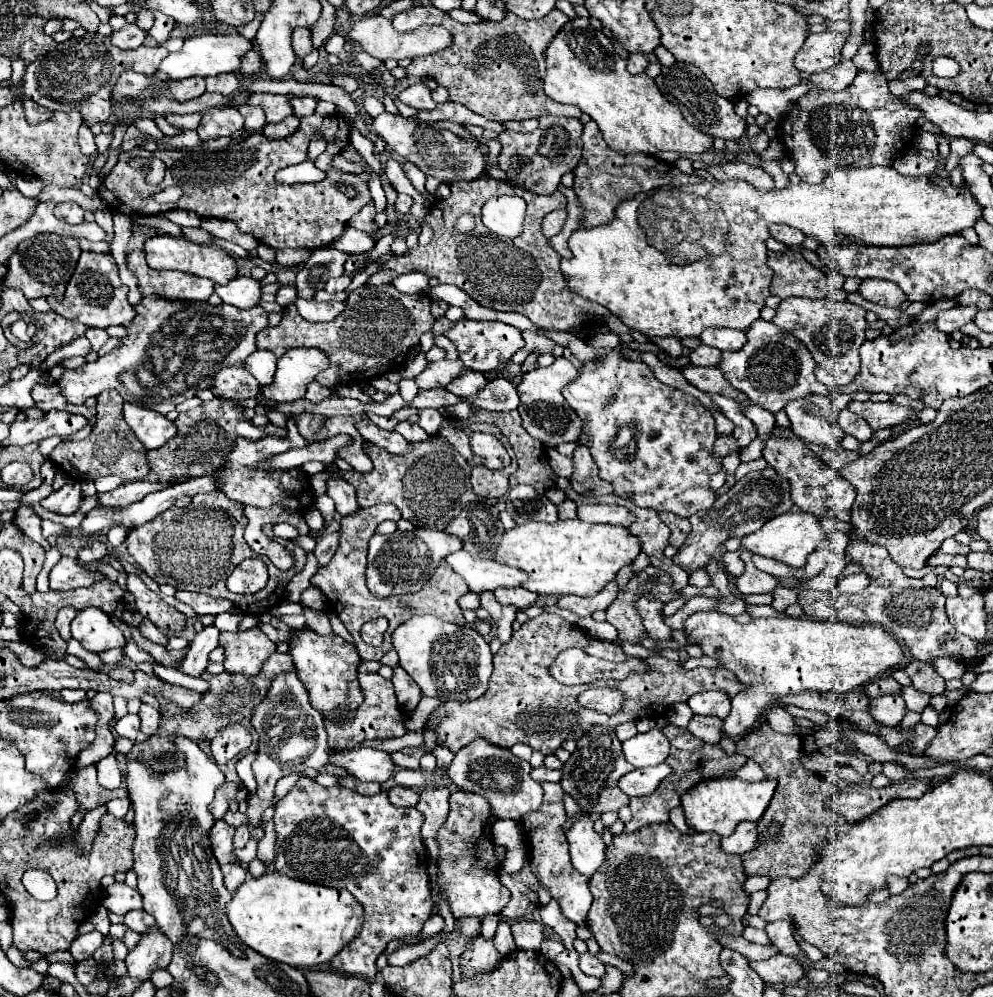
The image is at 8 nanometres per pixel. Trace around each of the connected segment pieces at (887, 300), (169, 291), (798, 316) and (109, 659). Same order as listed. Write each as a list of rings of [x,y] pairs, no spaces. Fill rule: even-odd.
[[[878,278],[862,280],[858,294],[862,294],[866,300],[874,304],[892,306],[892,308],[898,308],[906,300],[906,294],[902,294],[902,288],[898,288],[890,280],[878,280]]]
[[[144,250],[126,254],[126,266],[138,280],[142,296],[160,296],[166,300],[200,300],[206,302],[214,292],[214,282],[186,274],[186,272],[160,272],[146,264]]]
[[[786,298],[780,302],[774,322],[794,334],[806,348],[810,348],[816,360],[816,378],[826,386],[846,386],[860,372],[858,348],[864,342],[866,308],[852,302],[834,302],[830,298],[812,300],[812,298]]]
[[[120,648],[104,651],[99,653],[98,655],[105,664],[109,664],[109,665],[120,664],[121,661],[123,660]]]

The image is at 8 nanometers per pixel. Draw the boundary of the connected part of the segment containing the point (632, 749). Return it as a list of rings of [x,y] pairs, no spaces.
[[[652,728],[646,734],[636,734],[636,738],[626,740],[622,748],[626,760],[632,766],[642,768],[642,766],[656,766],[664,762],[670,750],[670,742],[660,728]]]

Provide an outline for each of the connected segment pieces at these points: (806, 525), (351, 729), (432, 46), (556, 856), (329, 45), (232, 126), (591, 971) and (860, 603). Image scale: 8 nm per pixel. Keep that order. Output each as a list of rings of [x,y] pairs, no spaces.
[[[796,510],[796,512],[786,512],[782,516],[772,518],[770,522],[766,522],[766,526],[756,530],[754,534],[744,536],[742,544],[746,546],[746,550],[750,550],[754,554],[780,560],[794,568],[802,568],[802,566],[806,566],[808,554],[812,554],[824,542],[824,538],[826,538],[826,530],[822,526],[822,518],[812,512]]]
[[[358,674],[358,682],[364,694],[362,704],[348,714],[340,716],[338,720],[332,718],[324,718],[324,726],[326,726],[326,734],[328,734],[328,746],[332,750],[350,750],[360,746],[364,740],[388,740],[388,738],[398,738],[406,734],[404,728],[404,720],[406,714],[404,710],[396,704],[396,694],[392,688],[392,682],[382,678],[380,674]]]
[[[364,16],[362,20],[352,24],[348,34],[354,34],[354,44],[360,50],[368,52],[370,56],[374,56],[378,60],[388,60],[388,58],[402,60],[402,58],[416,58],[422,54],[434,54],[438,50],[444,50],[452,42],[450,32],[446,32],[446,28],[442,28],[442,26],[422,26],[412,32],[394,32],[392,22],[382,16]]]
[[[542,782],[542,788],[544,788],[542,810],[536,810],[534,814],[526,814],[526,818],[522,818],[526,834],[530,836],[530,868],[548,886],[552,898],[560,902],[562,914],[574,924],[586,924],[586,916],[592,904],[592,894],[588,890],[588,878],[582,878],[582,874],[578,874],[578,870],[572,868],[568,842],[564,832],[560,830],[562,824],[566,822],[564,790],[560,784],[552,782]]]
[[[332,34],[328,40],[326,40],[326,44],[324,44],[324,48],[326,48],[326,52],[328,54],[336,54],[338,58],[342,56],[342,54],[346,54],[346,50],[344,50],[344,36],[340,36],[340,34]]]
[[[210,108],[202,112],[202,122],[198,126],[198,134],[202,140],[212,140],[220,136],[232,136],[242,130],[244,122],[236,108]]]
[[[590,952],[580,954],[580,970],[582,970],[584,974],[588,974],[588,976],[596,976],[596,978],[602,978],[602,976],[606,974],[604,964],[602,964],[596,956],[592,956]]]
[[[856,538],[846,548],[846,560],[860,566],[860,572],[870,576],[870,584],[858,594],[840,594],[838,598],[830,598],[828,592],[818,592],[810,588],[798,590],[798,604],[802,606],[804,614],[814,620],[838,620],[846,624],[860,624],[860,626],[882,626],[888,634],[892,634],[898,642],[904,642],[910,654],[918,660],[930,662],[936,656],[952,656],[966,664],[976,662],[974,658],[974,642],[966,636],[958,636],[958,632],[950,626],[946,608],[944,608],[944,594],[940,588],[924,586],[920,578],[908,578],[902,572],[886,548],[874,546],[864,538]]]

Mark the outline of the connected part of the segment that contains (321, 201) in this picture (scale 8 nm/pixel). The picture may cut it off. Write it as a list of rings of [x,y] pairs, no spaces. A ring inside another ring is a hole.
[[[312,114],[302,120],[300,128],[282,140],[268,140],[264,134],[250,134],[238,146],[230,146],[222,152],[202,152],[202,150],[128,150],[118,156],[116,166],[112,172],[102,180],[98,194],[100,196],[120,196],[122,200],[104,200],[116,212],[128,216],[154,216],[164,214],[168,210],[192,210],[202,218],[218,218],[218,220],[232,220],[242,232],[256,236],[260,242],[272,248],[320,248],[328,246],[334,238],[344,232],[346,222],[370,200],[370,192],[364,180],[354,174],[334,172],[330,162],[332,156],[340,154],[344,146],[350,142],[350,126],[344,122],[342,116],[318,116]],[[320,132],[326,140],[326,150],[316,158],[316,168],[324,170],[328,176],[322,182],[314,184],[278,184],[274,174],[286,166],[304,162],[308,158],[308,144],[312,134]],[[134,156],[156,156],[166,164],[166,178],[158,186],[150,186],[140,180],[140,170],[128,164]],[[130,182],[136,182],[138,190],[150,194],[164,190],[166,186],[180,186],[182,198],[174,204],[160,206],[156,202],[142,202],[140,210],[140,196],[130,190]],[[338,184],[346,188],[354,188],[356,196],[348,198],[338,190]]]

